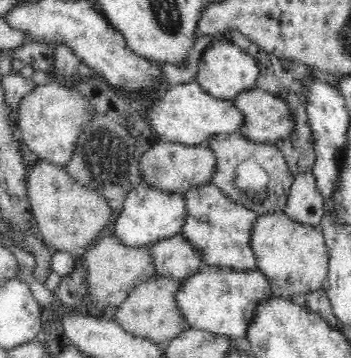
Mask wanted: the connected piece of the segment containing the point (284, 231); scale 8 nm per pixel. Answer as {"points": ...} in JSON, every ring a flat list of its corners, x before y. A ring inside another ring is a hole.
{"points":[[285,213,261,215,251,232,251,247,255,251,256,268,269,277,280,296,301,296,326,286,329,256,319,226,293,220]]}

